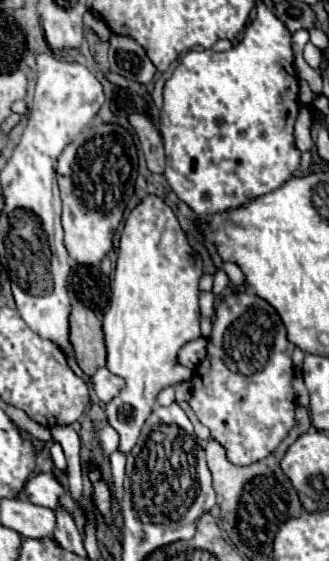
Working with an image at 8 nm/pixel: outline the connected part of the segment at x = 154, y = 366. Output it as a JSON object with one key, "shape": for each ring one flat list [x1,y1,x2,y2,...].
{"shape":[[159,195,143,197,127,217,114,274,109,306,103,316,109,347,107,369,121,375,127,387,105,407,105,415,121,435,119,449,129,453,149,411,153,411,157,393,163,387,191,379,191,369,181,367,175,357,187,341,201,337,197,283,203,269,199,269,173,209]]}

